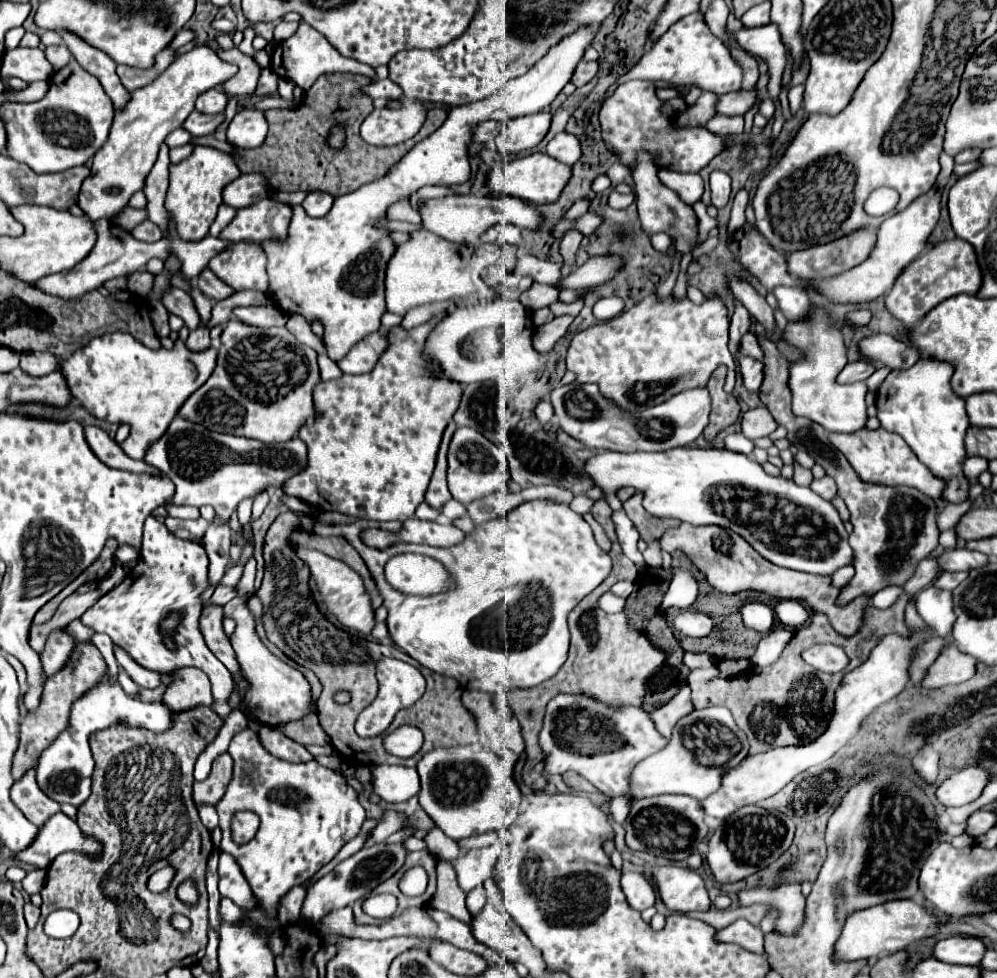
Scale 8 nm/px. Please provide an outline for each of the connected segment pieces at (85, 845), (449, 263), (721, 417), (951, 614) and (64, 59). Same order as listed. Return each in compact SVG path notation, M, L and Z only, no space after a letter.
M59 811L45 823L37 839L17 857L39 869L47 869L53 859L65 851L75 851L87 855L89 859L99 859L103 843L97 839L89 839L71 817Z
M417 231L411 235L411 241L397 247L395 255L387 265L385 277L385 293L387 293L387 311L395 315L405 315L409 309L433 303L447 301L455 297L467 297L475 293L475 285L471 281L471 267L463 261L459 247L439 235L429 231Z
M721 365L721 367L717 367L713 371L713 375L711 375L709 383L707 383L707 389L709 389L711 399L713 399L713 411L711 411L711 417L709 417L709 425L703 431L707 441L715 439L725 427L733 425L737 421L739 413L741 413L737 397L723 391L725 375L727 375L727 367Z
M929 585L927 589L919 591L919 595L915 597L915 605L919 615L923 617L923 621L933 627L933 631L939 637L947 637L953 629L953 623L957 619L955 611L953 611L953 595L951 591L941 591L933 585Z
M53 45L53 47L47 47L45 53L47 53L47 59L49 59L49 63L53 65L55 71L57 71L61 65L69 63L69 57L71 57L71 53L69 53L69 49L67 49L65 45Z

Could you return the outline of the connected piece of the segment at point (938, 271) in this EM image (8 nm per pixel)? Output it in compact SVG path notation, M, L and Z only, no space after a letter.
M951 239L935 245L929 253L931 255L919 255L913 263L909 263L885 297L889 313L895 315L899 321L903 321L909 329L913 329L941 301L955 297L959 293L975 295L977 287L981 287L981 269L971 243Z

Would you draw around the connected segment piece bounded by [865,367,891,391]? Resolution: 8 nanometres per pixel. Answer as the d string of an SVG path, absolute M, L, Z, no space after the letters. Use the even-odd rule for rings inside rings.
M879 367L879 369L865 381L865 385L869 387L869 391L877 391L889 373L891 373L889 367Z

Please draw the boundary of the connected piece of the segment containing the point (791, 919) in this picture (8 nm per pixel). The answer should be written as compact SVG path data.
M783 883L781 887L751 887L739 891L739 903L769 905L769 911L777 911L775 931L781 935L795 935L805 921L805 897L801 883Z

